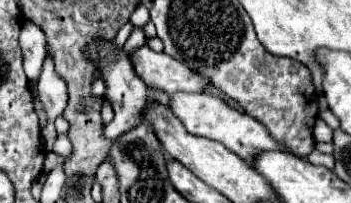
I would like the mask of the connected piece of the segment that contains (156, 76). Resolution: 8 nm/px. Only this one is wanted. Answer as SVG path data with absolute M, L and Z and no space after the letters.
M147 45L133 53L133 69L149 87L159 87L169 95L177 91L201 93L211 87L211 79L189 69L167 53L157 53Z

